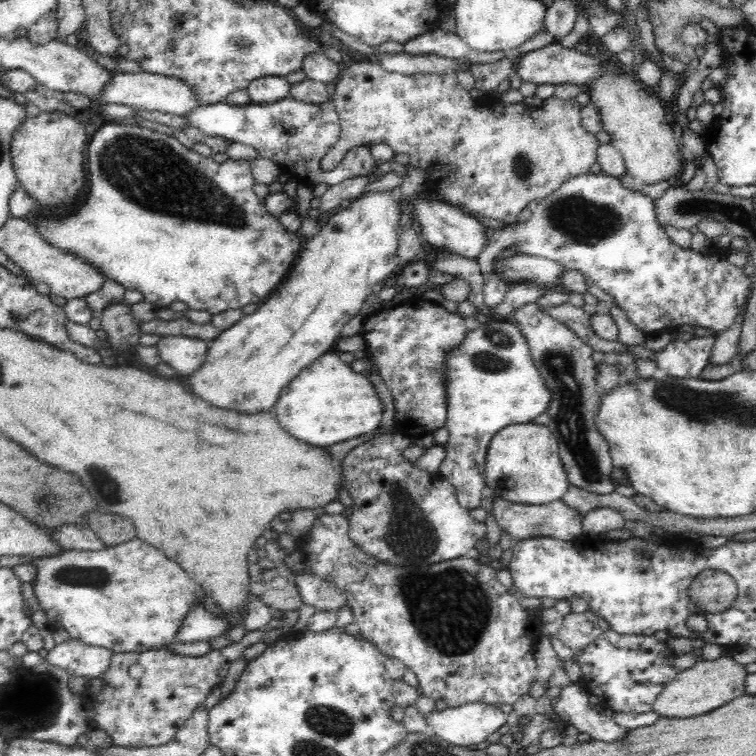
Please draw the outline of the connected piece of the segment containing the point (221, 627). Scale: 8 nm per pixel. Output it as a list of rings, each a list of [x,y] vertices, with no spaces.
[[[194,605],[184,616],[174,642],[207,641],[227,634],[231,625],[221,618],[214,618],[202,605]]]

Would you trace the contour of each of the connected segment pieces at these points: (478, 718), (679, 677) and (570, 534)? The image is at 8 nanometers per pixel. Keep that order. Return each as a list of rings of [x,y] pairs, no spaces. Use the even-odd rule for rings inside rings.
[[[474,702],[434,710],[426,718],[429,734],[452,746],[469,747],[484,742],[506,724],[507,714],[496,704]]]
[[[721,656],[713,661],[696,661],[691,667],[679,671],[674,680],[667,682],[653,702],[652,711],[661,717],[690,718],[709,713],[745,694],[748,672],[732,656]]]
[[[494,497],[493,513],[498,525],[506,530],[514,542],[530,537],[547,536],[561,541],[573,541],[583,536],[583,517],[571,506],[558,500],[544,505],[522,505]]]

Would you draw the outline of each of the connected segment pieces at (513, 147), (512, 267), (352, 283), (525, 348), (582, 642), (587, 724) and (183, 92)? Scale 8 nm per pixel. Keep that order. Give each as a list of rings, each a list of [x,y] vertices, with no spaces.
[[[345,61],[342,65],[339,80],[335,83],[336,90],[332,95],[332,103],[334,108],[338,111],[340,117],[340,126],[342,127],[341,136],[338,143],[330,150],[321,160],[322,170],[332,170],[338,162],[342,160],[344,154],[348,150],[354,149],[356,146],[369,147],[372,144],[388,144],[395,154],[406,154],[410,157],[408,165],[414,168],[420,168],[428,172],[430,180],[442,180],[442,176],[446,176],[446,182],[442,182],[442,190],[440,192],[441,200],[452,206],[459,206],[464,213],[474,212],[478,216],[484,218],[494,218],[495,221],[504,222],[505,224],[512,224],[516,221],[516,216],[528,206],[528,204],[536,204],[552,194],[562,182],[566,182],[569,178],[574,178],[580,174],[588,174],[592,164],[596,164],[598,158],[598,150],[601,146],[600,140],[596,138],[595,134],[590,133],[582,127],[582,119],[580,119],[580,110],[582,105],[576,99],[564,100],[552,95],[547,98],[543,105],[534,107],[526,101],[520,104],[504,104],[498,99],[480,100],[476,93],[468,91],[466,88],[459,86],[454,75],[402,75],[392,73],[384,70],[380,64],[372,64],[372,62],[352,62]]]
[[[520,252],[501,258],[492,265],[494,272],[510,282],[541,283],[552,285],[552,289],[555,290],[561,290],[560,276],[565,269],[564,265],[554,260]]]
[[[399,188],[394,190],[383,190],[376,193],[364,193],[358,198],[352,199],[350,205],[345,209],[340,209],[336,214],[328,218],[328,222],[321,226],[320,231],[307,239],[304,250],[298,258],[298,262],[294,268],[287,274],[287,277],[282,281],[281,286],[270,296],[268,296],[262,303],[257,306],[257,309],[249,315],[243,315],[234,326],[230,326],[228,330],[221,331],[214,340],[208,342],[208,352],[204,358],[204,364],[200,366],[194,374],[188,376],[187,390],[194,393],[194,395],[202,398],[212,406],[218,408],[230,408],[236,412],[246,412],[246,414],[254,414],[262,411],[273,411],[274,404],[280,396],[282,389],[293,379],[296,375],[309,364],[312,364],[316,358],[322,356],[331,350],[336,344],[336,340],[341,336],[340,330],[344,325],[361,313],[364,300],[373,292],[377,291],[379,283],[388,278],[390,274],[395,274],[399,271],[403,264],[398,257],[398,232],[400,232],[400,222],[402,216],[402,209],[400,209],[400,191]]]
[[[489,318],[481,327],[466,332],[462,344],[446,356],[446,410],[449,438],[446,456],[437,473],[450,482],[457,491],[457,500],[462,509],[474,510],[480,506],[487,493],[485,480],[486,454],[490,440],[505,426],[530,423],[542,412],[547,412],[552,402],[552,393],[542,380],[542,373],[530,354],[530,347],[520,328],[514,323]]]
[[[588,610],[575,613],[572,611],[565,617],[557,638],[578,653],[594,642],[594,639],[598,638],[602,632],[599,617],[595,612]]]
[[[578,684],[562,687],[553,714],[565,724],[573,724],[579,732],[590,734],[592,739],[614,742],[625,737],[629,729],[618,726],[611,717],[594,711],[588,703],[589,695],[590,692]]]
[[[148,72],[114,74],[111,82],[102,91],[100,102],[101,107],[105,104],[127,104],[142,110],[153,110],[154,112],[157,110],[181,117],[205,105],[182,80]]]

